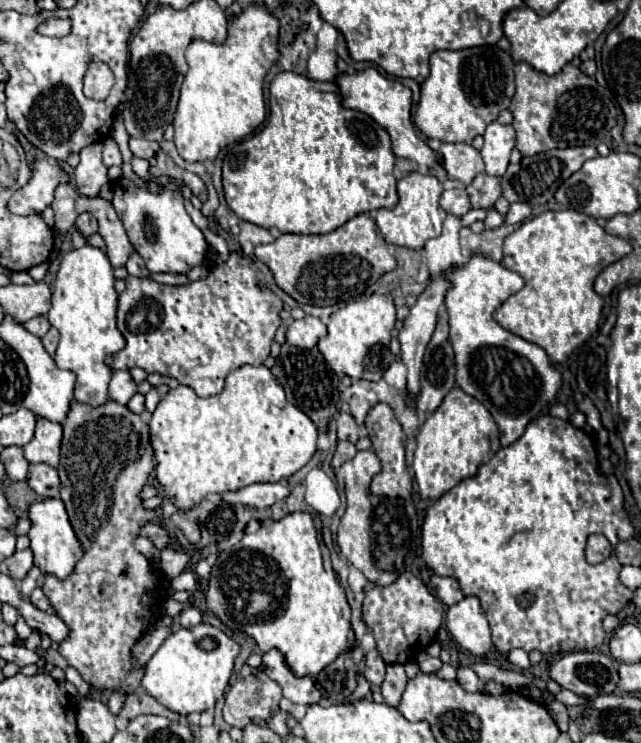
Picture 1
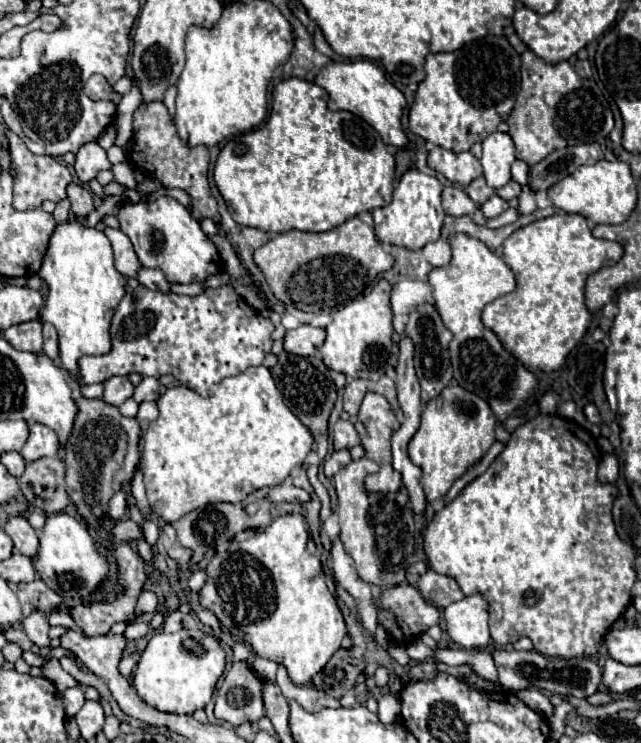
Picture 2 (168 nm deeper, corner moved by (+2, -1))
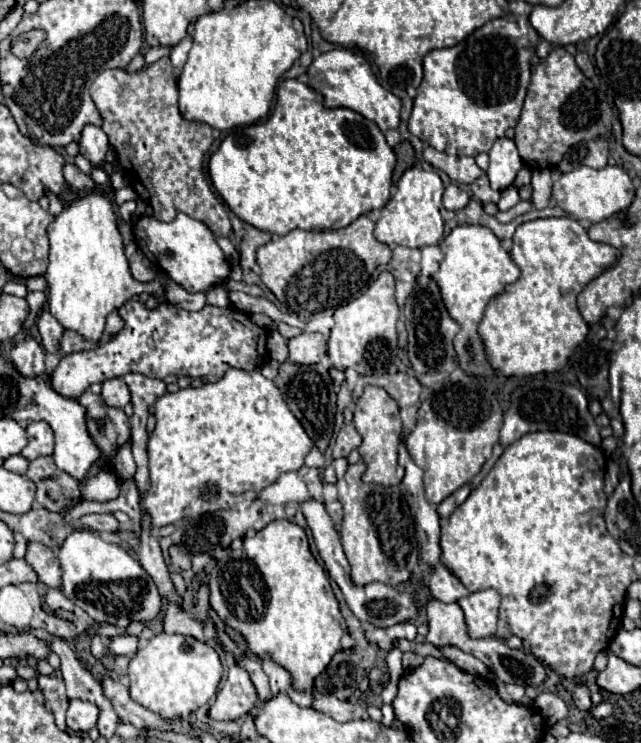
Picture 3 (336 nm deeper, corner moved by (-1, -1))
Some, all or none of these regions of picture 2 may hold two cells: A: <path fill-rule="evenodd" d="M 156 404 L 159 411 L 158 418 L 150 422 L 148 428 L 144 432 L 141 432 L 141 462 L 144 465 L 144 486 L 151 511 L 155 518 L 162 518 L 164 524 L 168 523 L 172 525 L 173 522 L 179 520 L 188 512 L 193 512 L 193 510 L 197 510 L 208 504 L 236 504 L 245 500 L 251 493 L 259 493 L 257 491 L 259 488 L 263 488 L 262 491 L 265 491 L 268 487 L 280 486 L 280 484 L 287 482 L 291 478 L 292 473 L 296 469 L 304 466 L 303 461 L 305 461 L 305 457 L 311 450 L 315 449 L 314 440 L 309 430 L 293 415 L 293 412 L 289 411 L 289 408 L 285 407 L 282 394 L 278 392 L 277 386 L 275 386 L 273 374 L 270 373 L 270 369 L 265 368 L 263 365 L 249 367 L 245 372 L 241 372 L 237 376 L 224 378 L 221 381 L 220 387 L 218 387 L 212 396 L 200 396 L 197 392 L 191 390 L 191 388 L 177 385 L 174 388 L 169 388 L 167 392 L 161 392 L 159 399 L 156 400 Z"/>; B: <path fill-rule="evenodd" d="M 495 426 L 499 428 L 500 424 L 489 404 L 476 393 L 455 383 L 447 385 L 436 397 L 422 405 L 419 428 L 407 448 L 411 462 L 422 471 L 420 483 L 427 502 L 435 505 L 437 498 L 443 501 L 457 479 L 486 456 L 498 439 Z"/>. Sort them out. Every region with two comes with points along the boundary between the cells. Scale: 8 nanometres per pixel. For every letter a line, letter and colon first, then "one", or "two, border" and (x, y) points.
A: one
B: one

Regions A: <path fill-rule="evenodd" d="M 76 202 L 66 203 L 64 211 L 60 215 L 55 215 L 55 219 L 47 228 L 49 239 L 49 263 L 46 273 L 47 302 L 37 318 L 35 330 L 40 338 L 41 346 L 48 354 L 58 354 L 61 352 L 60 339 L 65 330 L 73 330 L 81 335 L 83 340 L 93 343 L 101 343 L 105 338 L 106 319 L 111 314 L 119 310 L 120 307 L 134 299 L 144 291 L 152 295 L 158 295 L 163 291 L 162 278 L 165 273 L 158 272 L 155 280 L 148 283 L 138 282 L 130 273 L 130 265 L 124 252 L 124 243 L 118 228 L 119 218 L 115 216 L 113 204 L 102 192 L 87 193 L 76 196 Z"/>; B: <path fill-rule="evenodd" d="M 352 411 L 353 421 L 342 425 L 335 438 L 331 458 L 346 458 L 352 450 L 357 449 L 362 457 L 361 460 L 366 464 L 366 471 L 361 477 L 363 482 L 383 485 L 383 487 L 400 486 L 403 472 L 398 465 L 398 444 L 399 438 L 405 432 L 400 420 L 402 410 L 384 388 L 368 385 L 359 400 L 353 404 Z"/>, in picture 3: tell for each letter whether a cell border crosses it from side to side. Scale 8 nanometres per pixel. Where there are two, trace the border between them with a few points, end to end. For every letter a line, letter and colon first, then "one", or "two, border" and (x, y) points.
A: two, border (45, 307), (54, 318), (65, 329)
B: two, border (352, 422), (361, 437), (361, 442), (356, 448)

